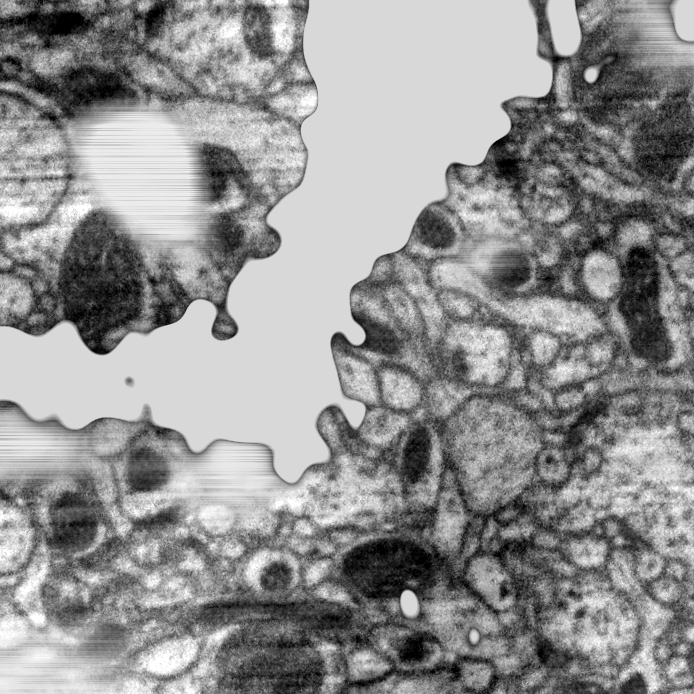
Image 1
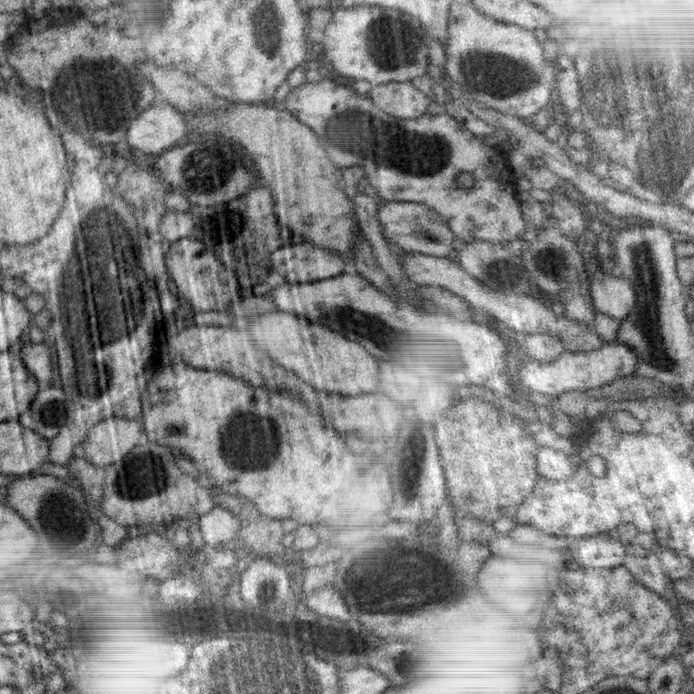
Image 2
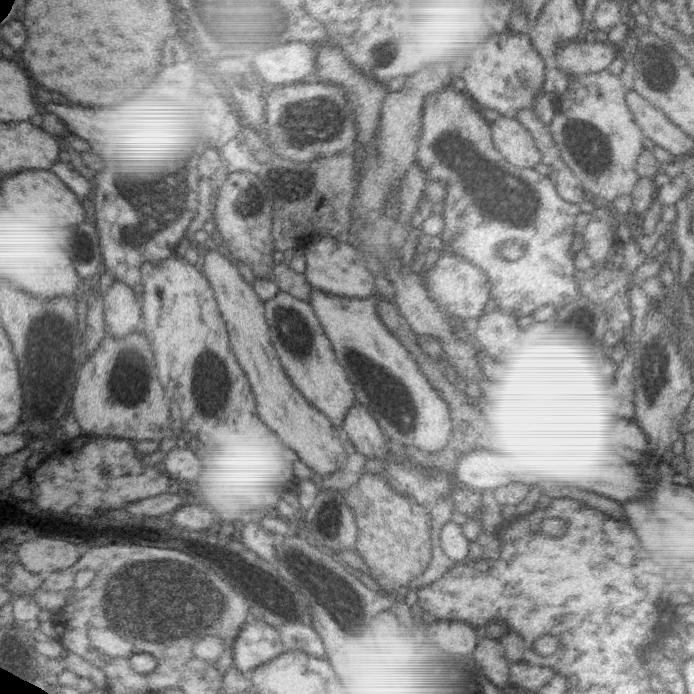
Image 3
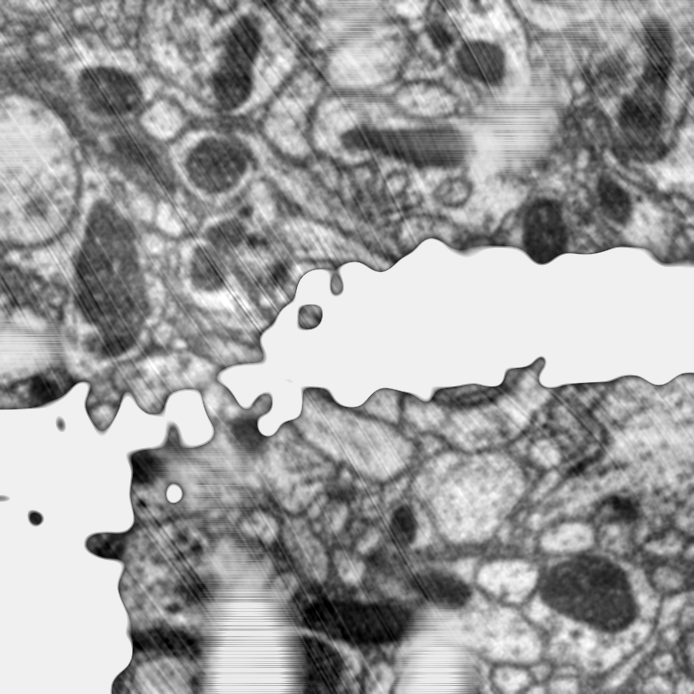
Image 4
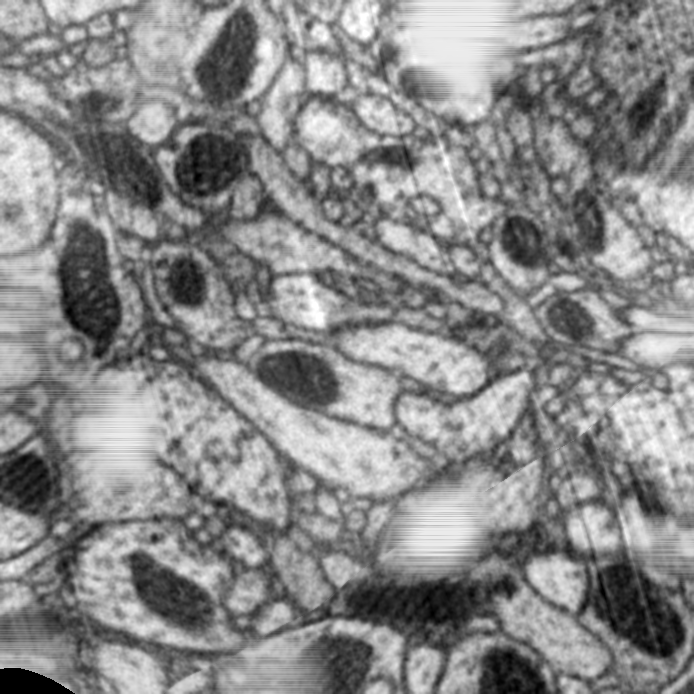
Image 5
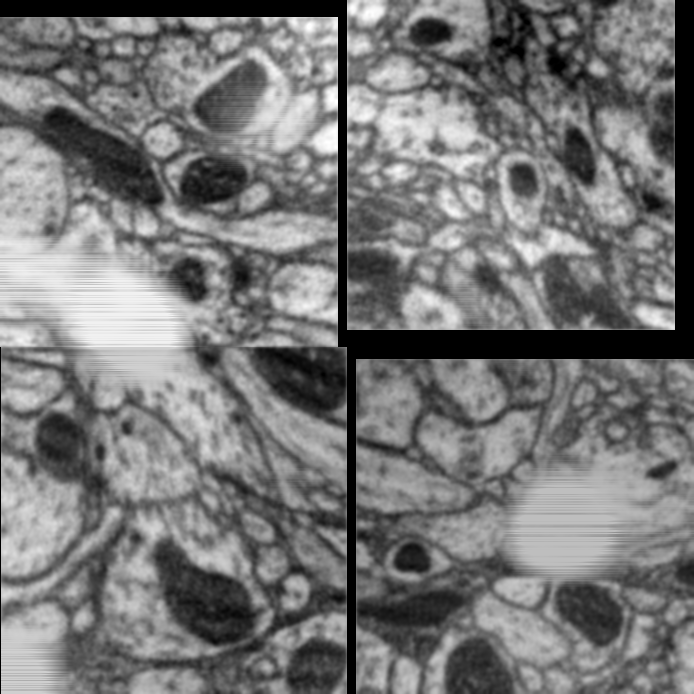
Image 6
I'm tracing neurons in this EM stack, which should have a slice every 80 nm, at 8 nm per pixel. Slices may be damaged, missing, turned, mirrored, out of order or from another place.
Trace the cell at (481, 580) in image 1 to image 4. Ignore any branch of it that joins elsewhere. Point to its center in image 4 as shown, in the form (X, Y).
(510, 580)

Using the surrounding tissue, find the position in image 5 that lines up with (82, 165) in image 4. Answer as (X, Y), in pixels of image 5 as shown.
(60, 175)

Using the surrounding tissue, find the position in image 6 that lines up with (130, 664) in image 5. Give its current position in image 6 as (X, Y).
(168, 684)

